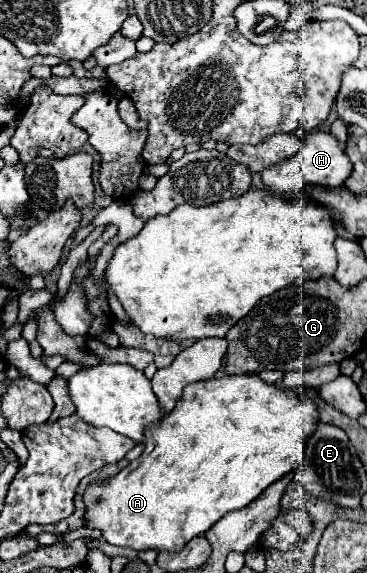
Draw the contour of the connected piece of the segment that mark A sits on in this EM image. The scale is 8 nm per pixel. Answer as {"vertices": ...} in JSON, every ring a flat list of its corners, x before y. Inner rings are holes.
{"vertices":[[226,375,220,379,208,379,208,381,200,381,200,383,192,383,184,389,182,399,176,403,174,411,166,413,166,417,162,417,160,421,148,425,144,429,144,451,138,459,130,461,128,467,124,467,118,475,104,479,104,481,92,481,84,495,82,495,82,503,84,503,84,523,88,529,98,529,102,531,102,541,118,545,118,547,132,547,136,551,146,551,146,549,156,549,156,551,180,551,188,541,192,541,194,537,204,535,220,517,224,517,230,511,238,511,244,509,248,503,252,503,268,485,272,485,274,481,278,481,282,475,286,475,296,463,302,461,302,449,304,449,304,439,306,435,312,433,314,425,318,421,318,411,316,405,312,403,312,397,298,397,296,391,292,389,284,389,284,387,276,387,276,385,266,385,262,383,262,379,258,375]]}

